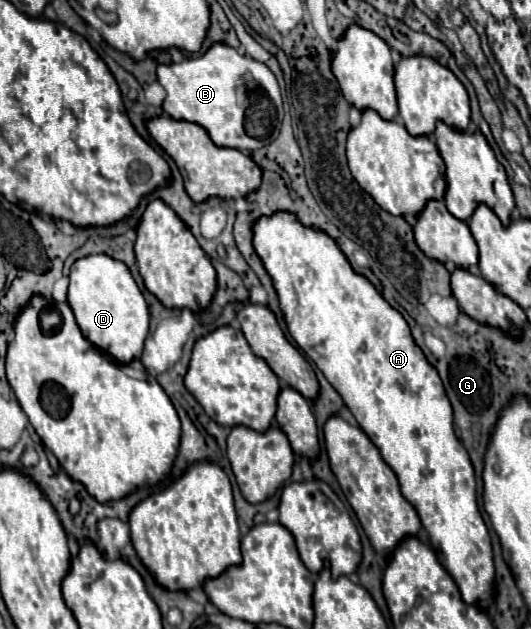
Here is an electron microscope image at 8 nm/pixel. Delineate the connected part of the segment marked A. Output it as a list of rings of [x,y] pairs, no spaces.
[[[293,213],[261,217],[253,227],[253,245],[273,279],[291,337],[343,397],[359,427],[397,475],[403,497],[419,513],[431,549],[457,583],[463,601],[487,609],[493,603],[495,593],[495,567],[491,539],[477,507],[475,471],[465,447],[455,437],[453,409],[443,383],[435,367],[427,363],[423,351],[415,345],[409,325],[363,275],[357,275],[351,269],[349,261],[329,235],[305,227]]]

